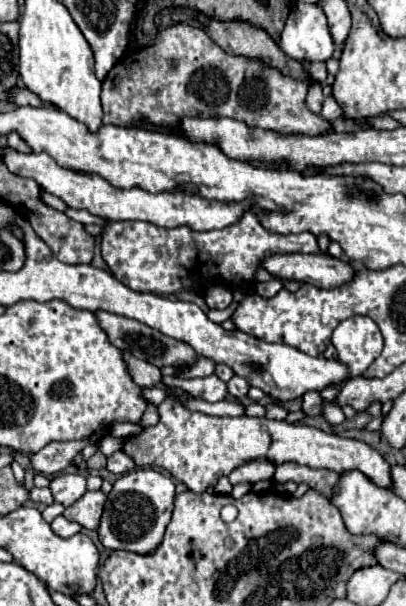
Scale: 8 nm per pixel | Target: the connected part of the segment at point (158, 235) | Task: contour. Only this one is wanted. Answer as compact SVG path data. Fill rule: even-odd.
M250 211L238 225L230 229L212 229L198 233L186 229L162 229L148 221L106 221L102 227L102 257L110 273L134 291L148 291L158 295L174 293L204 293L214 281L238 291L254 291L256 273L266 257L278 253L318 253L316 237L312 233L278 235L266 231L256 215Z

